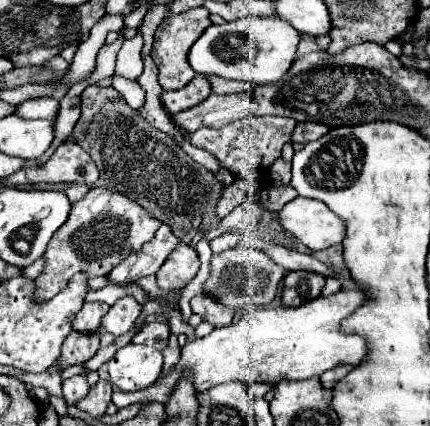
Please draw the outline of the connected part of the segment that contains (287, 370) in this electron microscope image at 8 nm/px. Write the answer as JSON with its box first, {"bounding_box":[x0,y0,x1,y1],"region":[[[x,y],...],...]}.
{"bounding_box":[111,289,367,409],"region":[[[341,289],[329,297],[321,295],[301,307],[275,307],[245,313],[239,323],[213,329],[207,337],[187,343],[181,349],[179,363],[163,381],[153,383],[137,393],[115,391],[111,401],[117,405],[117,409],[139,401],[165,403],[185,367],[193,371],[197,391],[205,391],[207,387],[225,381],[239,379],[249,385],[253,381],[275,383],[279,379],[311,379],[337,365],[359,365],[367,357],[367,341],[357,333],[343,333],[341,321],[353,315],[367,301],[367,293],[361,289]]]}

